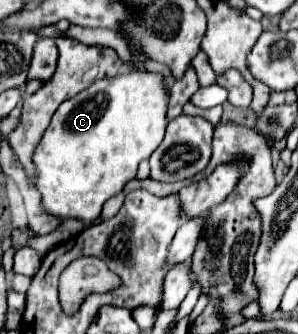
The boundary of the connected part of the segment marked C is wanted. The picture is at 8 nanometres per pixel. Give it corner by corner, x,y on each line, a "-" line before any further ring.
126,72
114,78
96,80
90,88
66,100
52,116
52,122
32,156
32,162
36,166
34,186
40,192
44,212
62,220
96,220
102,212
104,202
122,192
126,182
136,176
138,164
150,158
150,154
164,140
164,130
168,124
166,106
168,94
164,90
164,78
158,72

